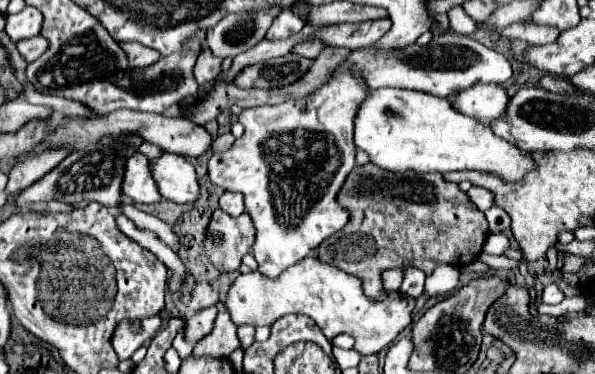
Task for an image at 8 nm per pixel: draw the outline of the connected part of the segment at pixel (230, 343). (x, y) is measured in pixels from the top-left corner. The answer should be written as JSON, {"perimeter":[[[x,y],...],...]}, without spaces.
{"perimeter":[[[219,300],[217,302],[217,320],[213,330],[197,342],[193,354],[195,356],[213,356],[213,358],[225,358],[229,356],[233,350],[241,348],[241,340],[237,338],[237,326],[235,322],[231,322],[225,302]]]}

